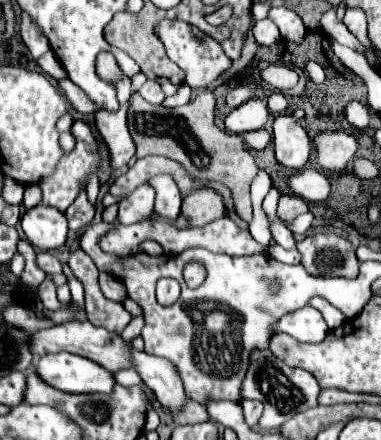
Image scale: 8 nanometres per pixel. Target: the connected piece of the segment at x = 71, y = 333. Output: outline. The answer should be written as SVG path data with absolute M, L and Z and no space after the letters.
M66 321L62 325L56 325L52 329L44 329L32 335L32 353L42 357L48 353L60 353L60 351L68 351L74 355L82 355L102 367L106 367L108 371L118 371L118 369L128 369L132 367L130 363L130 353L128 353L128 343L118 339L116 335L112 335L110 331L106 331L104 327L96 327L90 321Z

